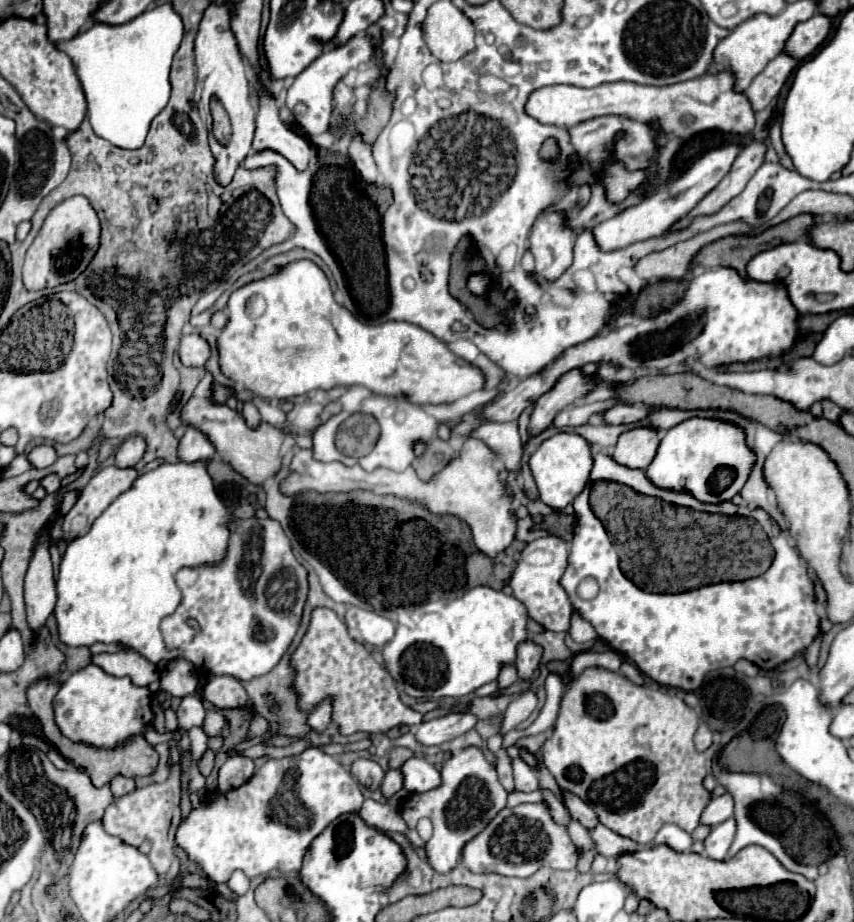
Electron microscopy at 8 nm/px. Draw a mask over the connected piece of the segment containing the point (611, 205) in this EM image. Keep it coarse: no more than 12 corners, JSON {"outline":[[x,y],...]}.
{"outline":[[601,182],[591,188],[589,204],[577,218],[573,230],[593,228],[625,208],[645,200],[633,190],[623,202],[609,202]]}

